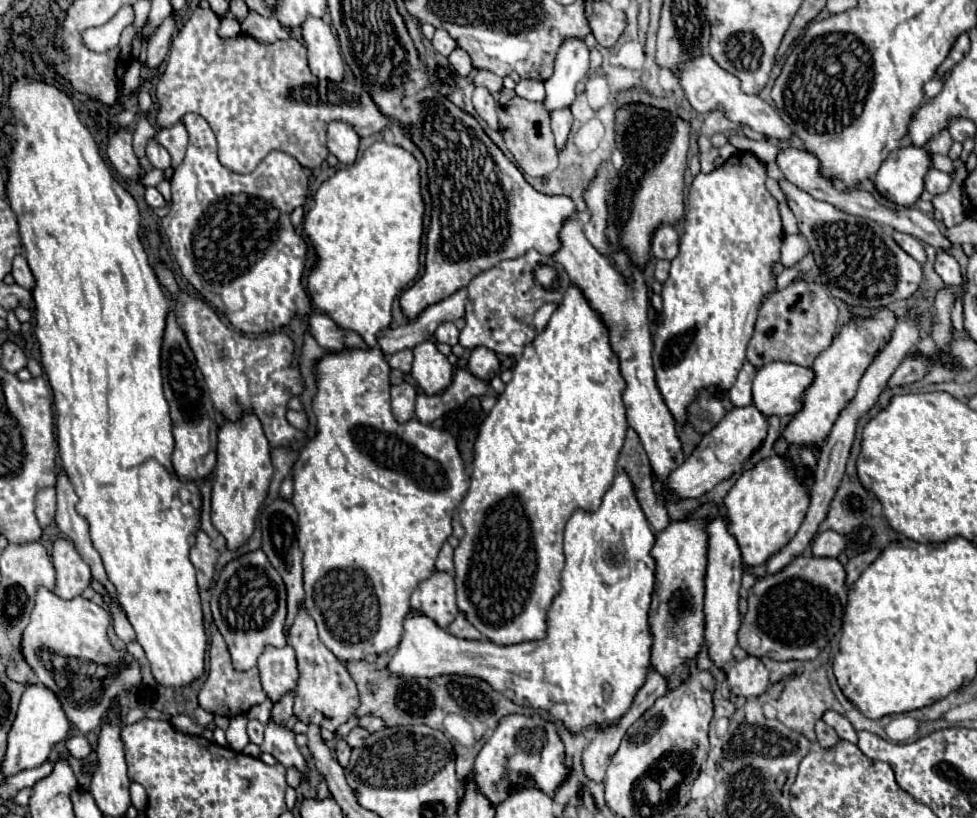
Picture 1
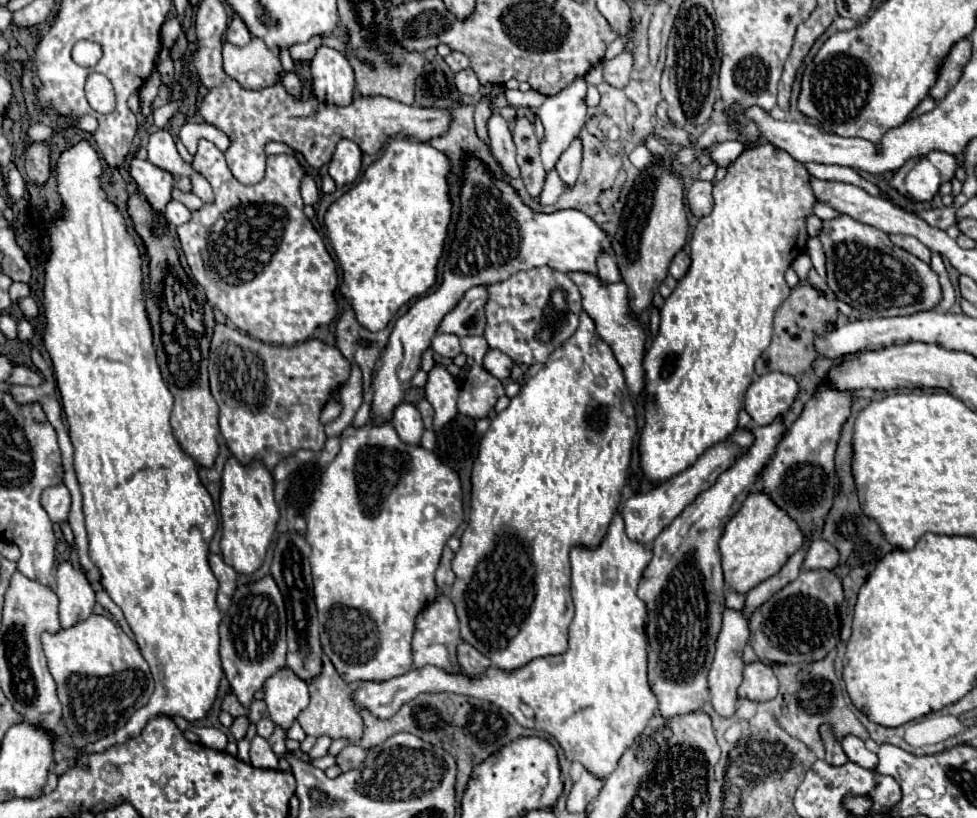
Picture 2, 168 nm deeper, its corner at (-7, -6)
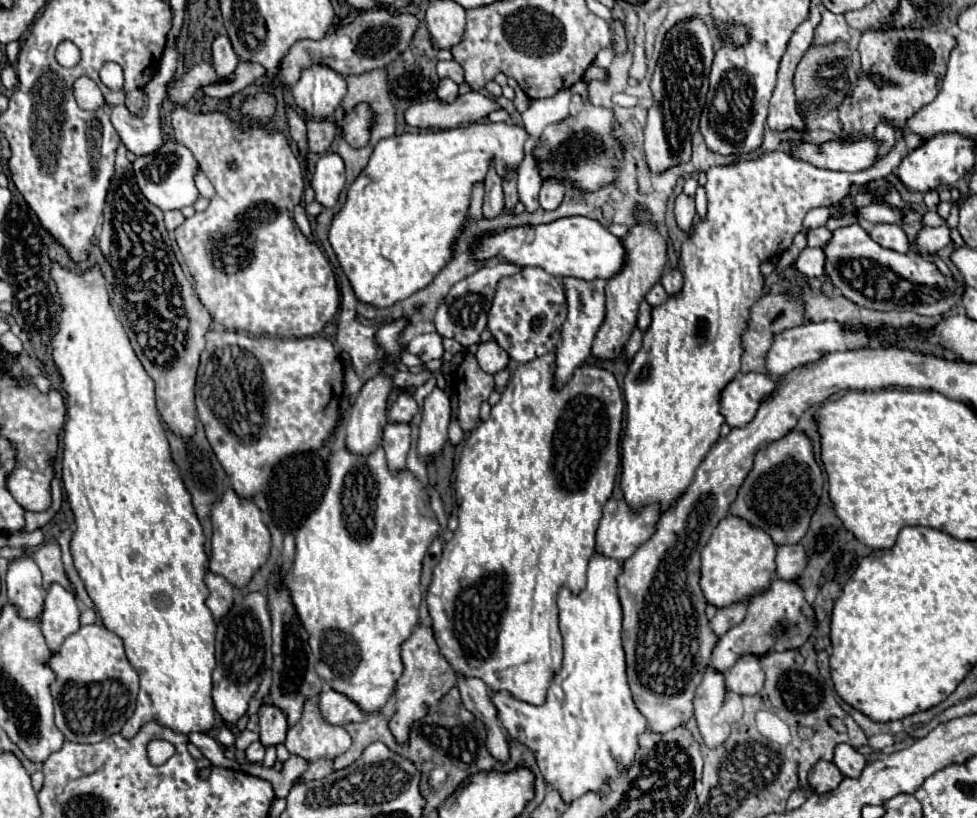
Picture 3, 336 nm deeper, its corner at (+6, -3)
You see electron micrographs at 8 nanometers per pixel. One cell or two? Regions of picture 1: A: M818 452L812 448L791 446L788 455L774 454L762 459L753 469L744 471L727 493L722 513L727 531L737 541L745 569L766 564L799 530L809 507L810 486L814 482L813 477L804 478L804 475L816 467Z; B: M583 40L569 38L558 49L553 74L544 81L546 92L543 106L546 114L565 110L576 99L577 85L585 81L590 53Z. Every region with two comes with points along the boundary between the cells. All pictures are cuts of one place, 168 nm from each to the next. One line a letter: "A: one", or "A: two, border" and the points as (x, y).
A: one
B: one

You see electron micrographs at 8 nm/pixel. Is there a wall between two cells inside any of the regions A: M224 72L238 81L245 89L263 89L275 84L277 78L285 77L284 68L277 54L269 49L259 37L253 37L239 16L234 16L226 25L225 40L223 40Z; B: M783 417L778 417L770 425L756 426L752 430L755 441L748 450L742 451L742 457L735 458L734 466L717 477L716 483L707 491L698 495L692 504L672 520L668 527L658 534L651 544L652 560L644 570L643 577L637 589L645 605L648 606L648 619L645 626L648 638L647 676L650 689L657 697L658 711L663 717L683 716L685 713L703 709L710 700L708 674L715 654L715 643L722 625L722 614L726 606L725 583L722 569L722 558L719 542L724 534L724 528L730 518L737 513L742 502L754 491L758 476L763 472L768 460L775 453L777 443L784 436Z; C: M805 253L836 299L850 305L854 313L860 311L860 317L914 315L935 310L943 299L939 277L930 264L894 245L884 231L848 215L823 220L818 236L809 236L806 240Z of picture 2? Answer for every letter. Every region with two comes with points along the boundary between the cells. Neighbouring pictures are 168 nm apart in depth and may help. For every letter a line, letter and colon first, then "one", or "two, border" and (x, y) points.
A: two, border (252, 36), (247, 43), (242, 45), (233, 44), (227, 39), (225, 40)
B: one
C: two, border (818, 236), (817, 238), (824, 254), (825, 277)

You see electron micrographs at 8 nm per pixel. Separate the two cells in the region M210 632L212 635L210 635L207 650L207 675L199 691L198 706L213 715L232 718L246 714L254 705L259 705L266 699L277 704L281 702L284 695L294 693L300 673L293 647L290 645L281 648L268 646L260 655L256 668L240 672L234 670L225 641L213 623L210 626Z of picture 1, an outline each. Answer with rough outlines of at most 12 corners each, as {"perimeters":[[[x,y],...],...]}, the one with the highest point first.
{"perimeters":[[[213,623],[198,706],[226,718],[268,699],[258,668],[234,670]],[[268,646],[256,665],[274,704],[294,693],[300,673],[295,650]]]}

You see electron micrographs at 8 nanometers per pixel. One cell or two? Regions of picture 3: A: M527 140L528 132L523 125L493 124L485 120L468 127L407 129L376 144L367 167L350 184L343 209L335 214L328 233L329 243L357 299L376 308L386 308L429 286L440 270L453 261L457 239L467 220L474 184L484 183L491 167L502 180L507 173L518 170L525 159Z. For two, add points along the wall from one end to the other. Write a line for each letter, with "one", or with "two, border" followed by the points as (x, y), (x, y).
A: one

